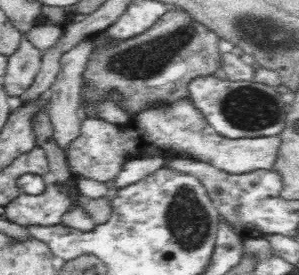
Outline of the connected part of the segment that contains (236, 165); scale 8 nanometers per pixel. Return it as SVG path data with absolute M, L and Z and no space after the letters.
M188 96L169 103L158 101L147 105L145 109L132 114L123 125L82 116L79 130L80 134L68 144L65 151L69 171L72 176L88 178L94 182L116 180L128 160L141 158L192 159L211 164L231 175L270 170L282 144L276 135L238 139L218 135Z

